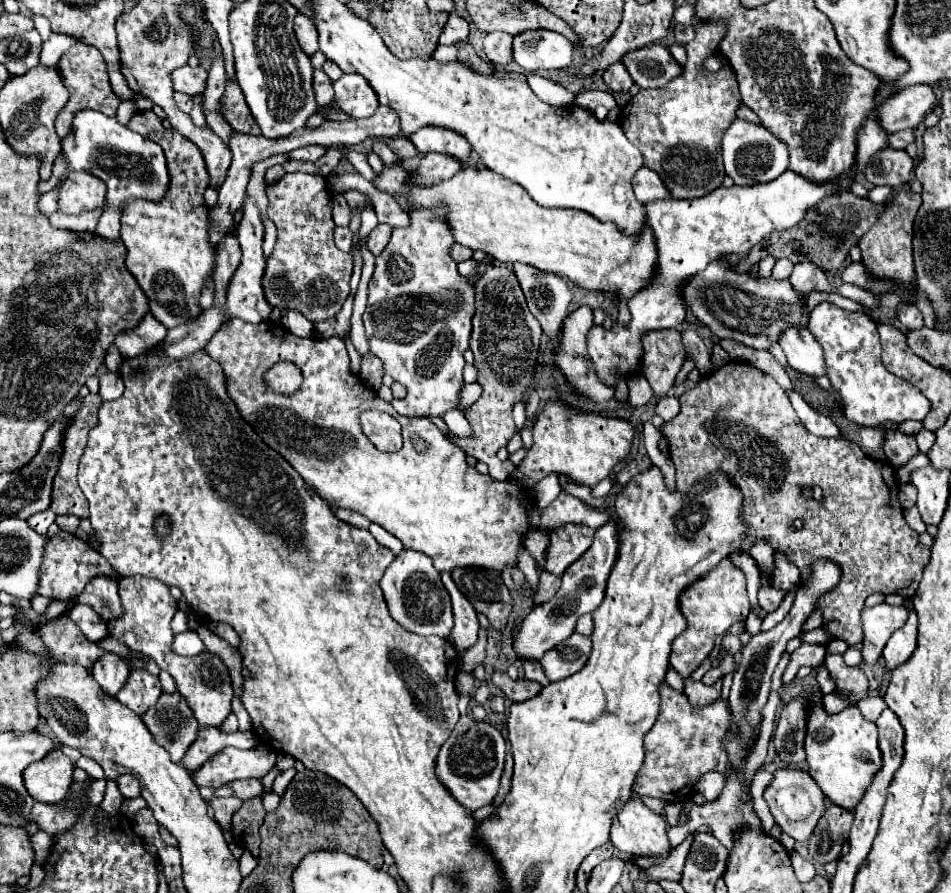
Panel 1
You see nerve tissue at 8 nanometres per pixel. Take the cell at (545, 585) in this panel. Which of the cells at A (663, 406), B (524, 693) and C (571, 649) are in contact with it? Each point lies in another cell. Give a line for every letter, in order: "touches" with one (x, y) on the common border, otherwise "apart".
A: apart
B: apart
C: apart

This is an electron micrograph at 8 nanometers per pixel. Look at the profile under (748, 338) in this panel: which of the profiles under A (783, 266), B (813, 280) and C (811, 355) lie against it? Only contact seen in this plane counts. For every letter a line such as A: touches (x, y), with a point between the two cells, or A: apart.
A: touches (778, 279)
B: touches (794, 288)
C: touches (787, 328)

